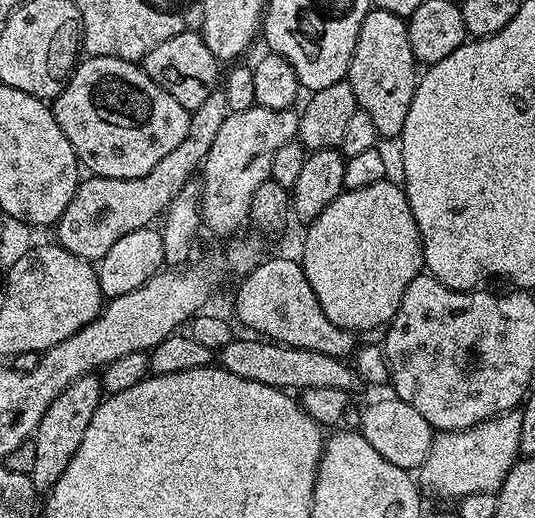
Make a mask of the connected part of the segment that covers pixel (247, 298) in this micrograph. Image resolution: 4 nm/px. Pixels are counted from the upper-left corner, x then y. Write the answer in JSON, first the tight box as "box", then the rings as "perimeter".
{"box":[237,258,359,359],"perimeter":[[[262,258],[261,262],[244,276],[245,279],[237,287],[237,319],[245,327],[250,327],[250,332],[264,337],[274,343],[283,343],[287,347],[298,347],[299,349],[311,349],[319,353],[327,353],[336,359],[345,359],[352,356],[359,346],[358,336],[352,331],[343,329],[339,325],[331,325],[327,321],[327,313],[319,305],[311,285],[307,281],[304,269],[300,262],[293,259],[269,259]]]}

